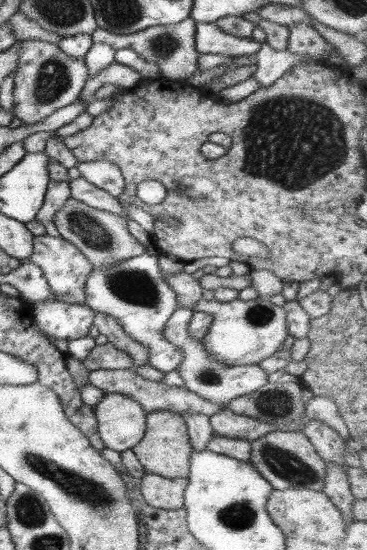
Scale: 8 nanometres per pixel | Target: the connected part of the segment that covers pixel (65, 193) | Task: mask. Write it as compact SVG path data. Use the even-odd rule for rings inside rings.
M50 180L44 197L44 203L37 212L36 217L39 223L43 223L46 235L51 235L51 237L61 236L59 230L56 229L53 219L55 219L55 213L67 203L69 198L71 198L70 185L67 181Z

